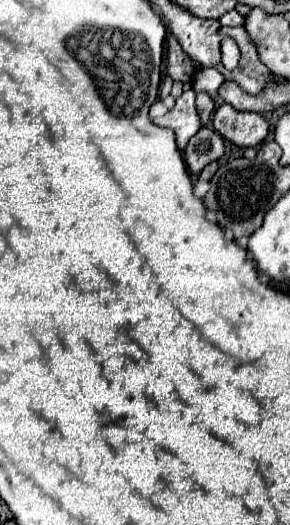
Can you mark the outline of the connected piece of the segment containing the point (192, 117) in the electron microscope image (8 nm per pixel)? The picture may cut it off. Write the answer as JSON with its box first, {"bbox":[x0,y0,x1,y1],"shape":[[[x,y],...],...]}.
{"bbox":[153,91,201,151],"shape":[[[185,91],[175,107],[171,111],[167,111],[163,117],[153,119],[155,125],[159,127],[169,127],[173,129],[175,137],[177,137],[177,147],[179,151],[185,149],[185,145],[189,143],[189,139],[201,129],[199,125],[199,115],[195,109],[195,93],[193,91]]]}

